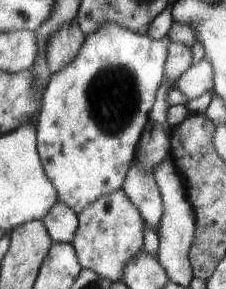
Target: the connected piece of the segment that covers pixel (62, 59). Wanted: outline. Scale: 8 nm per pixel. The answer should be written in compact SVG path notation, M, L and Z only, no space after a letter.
M74 20L71 25L63 25L59 31L55 31L45 45L45 59L51 73L59 71L61 67L67 67L76 55L79 55L79 47L85 39L83 31Z

